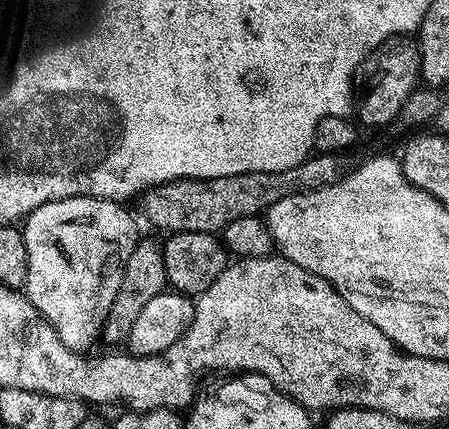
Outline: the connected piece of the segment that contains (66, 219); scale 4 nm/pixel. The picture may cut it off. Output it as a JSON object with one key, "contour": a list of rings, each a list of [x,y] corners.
{"contour":[[[64,198],[35,208],[24,219],[27,280],[23,293],[72,350],[92,351],[93,341],[101,338],[125,265],[137,247],[137,226],[125,209],[106,198]]]}

